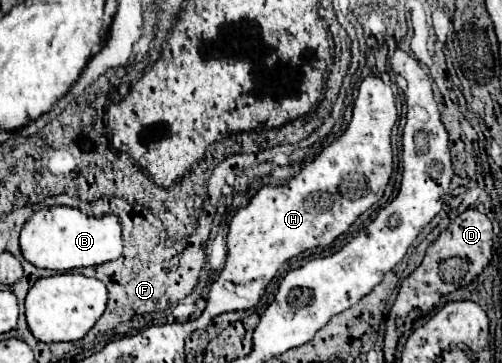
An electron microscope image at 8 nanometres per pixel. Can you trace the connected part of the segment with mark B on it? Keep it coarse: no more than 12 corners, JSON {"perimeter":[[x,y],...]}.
{"perimeter":[[43,207],[23,225],[25,261],[65,271],[121,257],[121,223]]}

